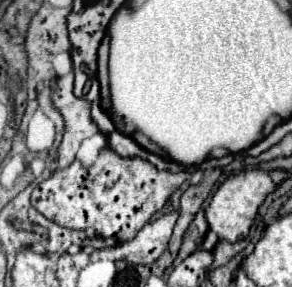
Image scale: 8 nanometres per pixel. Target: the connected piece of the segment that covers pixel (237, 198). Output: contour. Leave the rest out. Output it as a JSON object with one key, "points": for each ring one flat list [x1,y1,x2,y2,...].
{"points":[[244,170,240,174,228,176,212,196,212,202,206,210,206,220,210,224,210,230,216,232,220,240,222,238,226,238,228,242,242,240,244,236,248,236,250,226,254,224,254,218,264,198,274,190,276,190,276,184,272,182,270,174,264,170]]}

